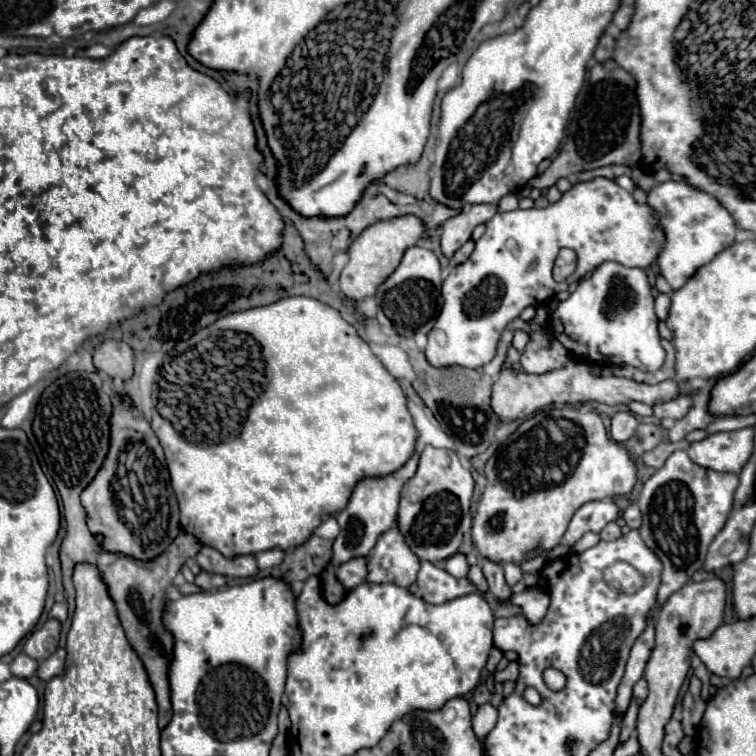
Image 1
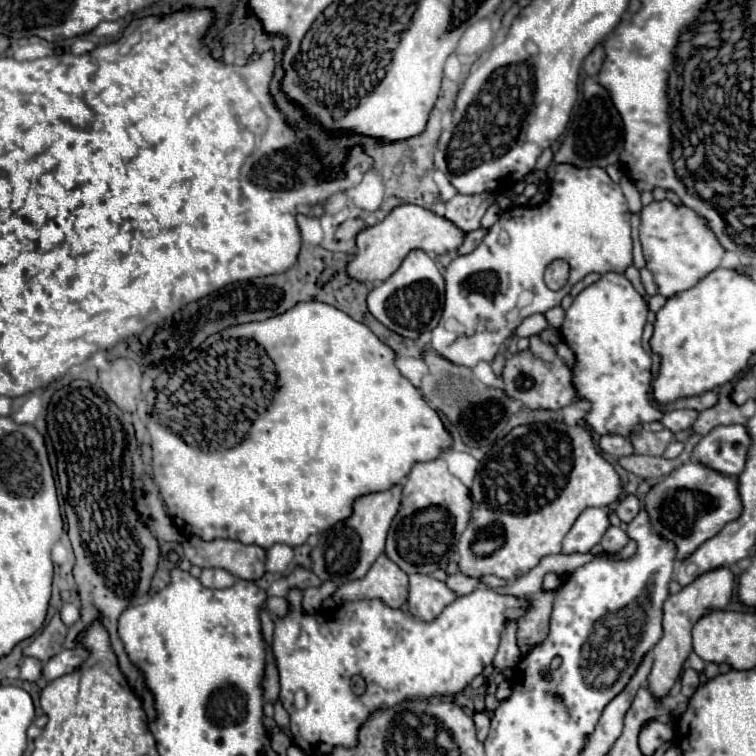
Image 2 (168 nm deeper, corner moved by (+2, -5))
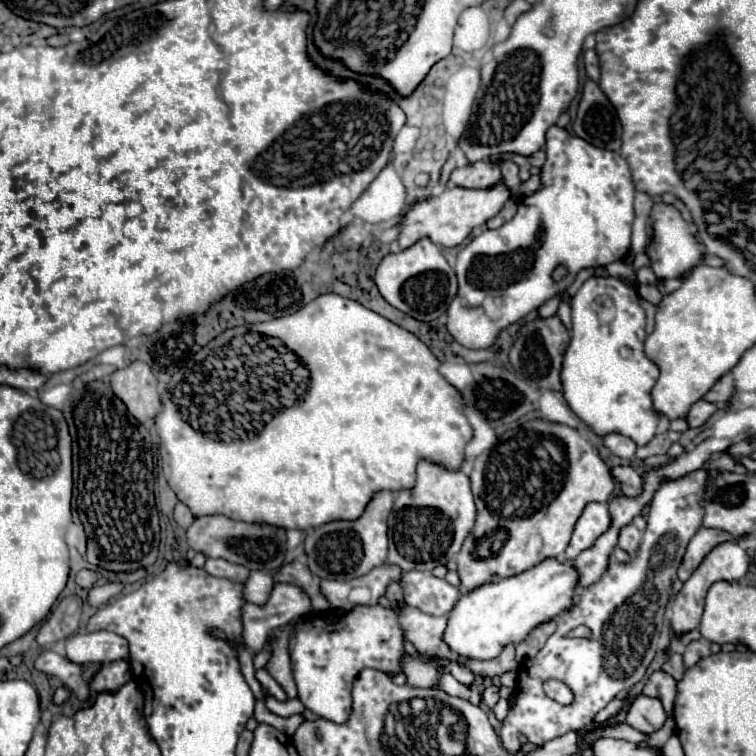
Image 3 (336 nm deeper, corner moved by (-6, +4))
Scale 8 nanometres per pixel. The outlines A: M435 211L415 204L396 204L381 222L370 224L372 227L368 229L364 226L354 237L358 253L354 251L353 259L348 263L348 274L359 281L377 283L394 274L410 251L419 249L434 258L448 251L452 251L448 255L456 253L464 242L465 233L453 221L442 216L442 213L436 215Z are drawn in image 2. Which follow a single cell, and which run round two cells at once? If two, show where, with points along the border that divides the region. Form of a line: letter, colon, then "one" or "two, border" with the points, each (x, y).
A: one

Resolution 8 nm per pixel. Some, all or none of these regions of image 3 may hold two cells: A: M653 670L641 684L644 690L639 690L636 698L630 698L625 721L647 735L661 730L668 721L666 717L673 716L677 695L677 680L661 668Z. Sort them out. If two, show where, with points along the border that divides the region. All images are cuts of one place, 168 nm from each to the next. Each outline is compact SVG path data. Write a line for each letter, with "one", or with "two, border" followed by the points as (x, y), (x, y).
A: two, border (639, 693), (655, 697), (667, 715)

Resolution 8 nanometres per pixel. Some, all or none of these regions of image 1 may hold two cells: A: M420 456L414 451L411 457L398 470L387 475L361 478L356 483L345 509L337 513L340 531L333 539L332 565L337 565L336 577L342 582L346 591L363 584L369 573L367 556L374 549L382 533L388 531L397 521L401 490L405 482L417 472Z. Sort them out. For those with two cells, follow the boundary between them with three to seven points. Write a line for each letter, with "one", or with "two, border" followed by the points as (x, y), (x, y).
A: two, border (366, 558), (363, 556), (352, 557), (348, 561), (337, 565)

